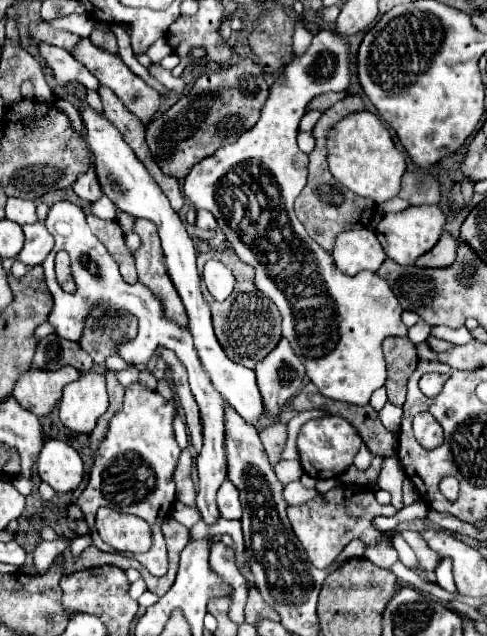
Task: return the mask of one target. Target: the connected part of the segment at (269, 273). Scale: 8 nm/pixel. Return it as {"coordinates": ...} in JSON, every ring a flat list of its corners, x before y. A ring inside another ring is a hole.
{"coordinates":[[323,28,311,40,311,46,289,66,285,66,283,78,275,80,259,122,251,130,241,134,239,142,221,146,213,156,193,166,187,180,183,182,183,192,191,200,191,204,209,210,215,216,219,228,225,232,227,242,237,252,237,256,255,268,255,286,277,304,283,318,283,336,289,340,291,348,305,364,307,376,319,388,319,392,331,400,343,400,363,406,369,402,371,394,387,380,381,342,387,336,407,334,407,326,401,322,403,308,391,292,389,284,375,272,345,276,335,266,331,254,325,252,305,232,303,224,293,212,293,202,307,182,307,154,297,148,299,122,305,116,307,104,315,96,331,90,347,90,349,84,349,40,339,36,335,30]]}

